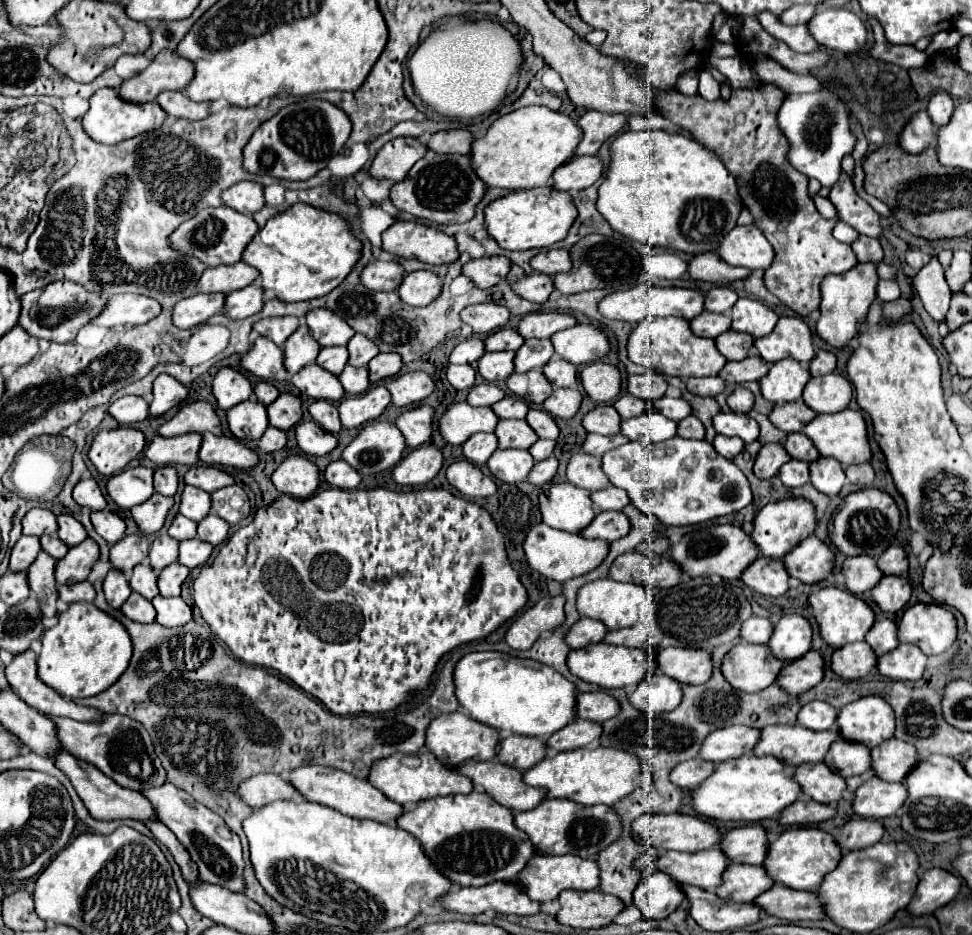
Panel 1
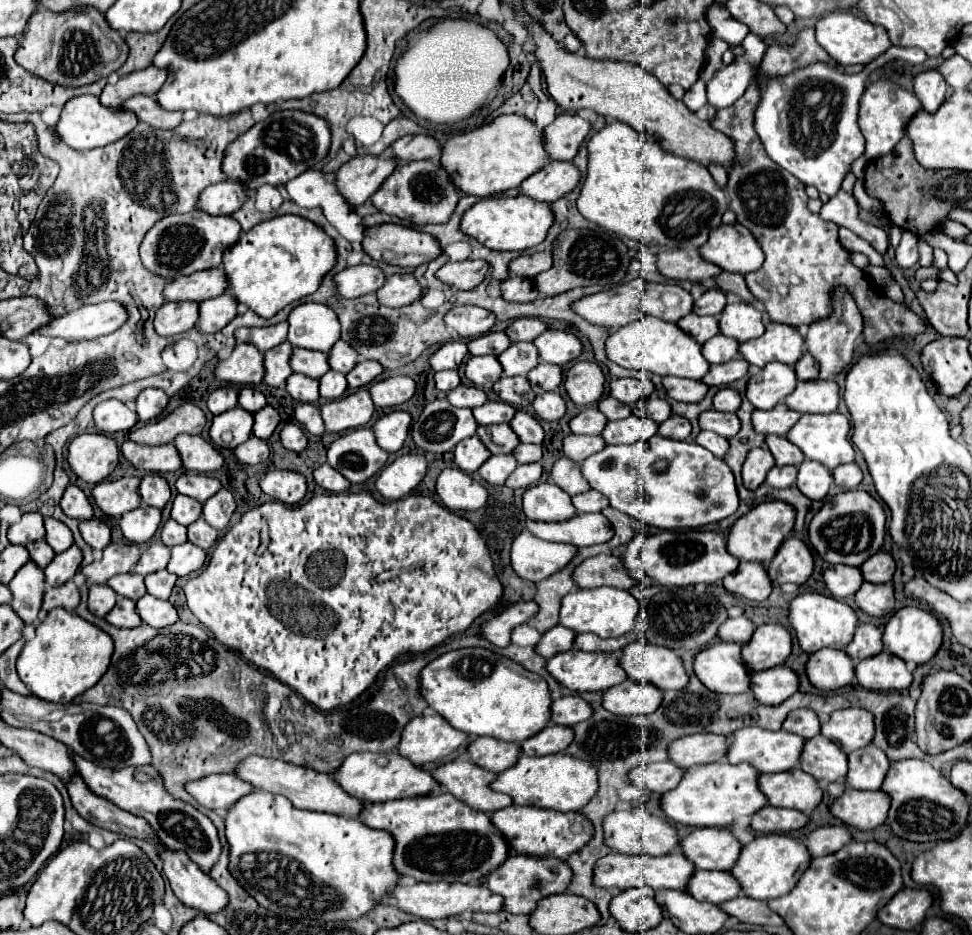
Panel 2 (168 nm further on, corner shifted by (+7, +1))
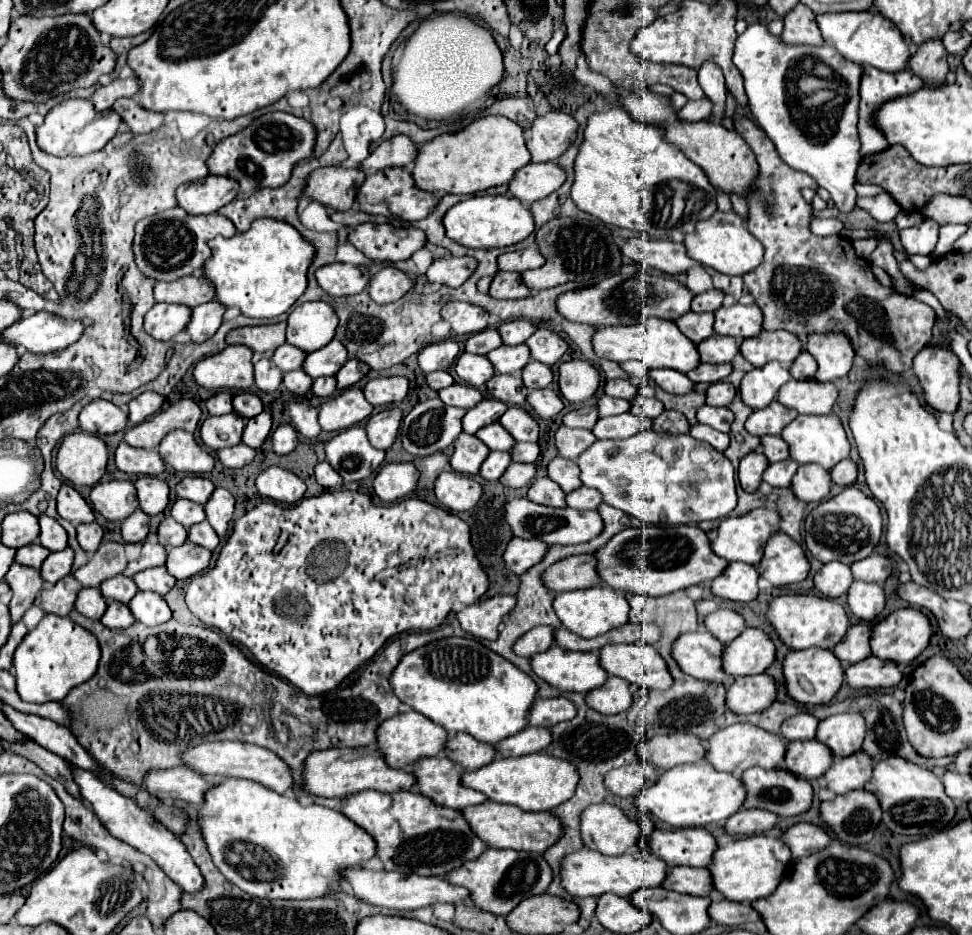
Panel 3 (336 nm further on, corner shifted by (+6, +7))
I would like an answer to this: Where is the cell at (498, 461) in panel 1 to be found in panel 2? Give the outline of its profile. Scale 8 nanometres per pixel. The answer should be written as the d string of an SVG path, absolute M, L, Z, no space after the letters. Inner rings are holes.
M497 454L497 456L491 456L479 468L479 474L485 482L501 486L501 484L505 484L507 476L515 470L515 466L517 466L517 460L513 458L513 454Z

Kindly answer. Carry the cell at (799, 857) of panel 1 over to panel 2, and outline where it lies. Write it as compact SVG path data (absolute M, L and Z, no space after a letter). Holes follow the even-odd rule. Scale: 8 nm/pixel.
M765 834L757 836L753 842L741 848L741 854L731 868L731 874L739 882L743 896L769 902L773 898L779 898L781 894L787 894L795 886L797 878L801 878L809 862L811 858L809 854L805 854L805 846L801 846L801 842L785 834Z

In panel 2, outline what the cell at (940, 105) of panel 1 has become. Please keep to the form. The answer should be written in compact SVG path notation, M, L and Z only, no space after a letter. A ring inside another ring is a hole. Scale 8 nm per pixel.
M929 68L929 70L923 70L923 72L915 74L913 88L915 88L917 98L923 104L923 110L935 112L943 104L943 100L945 100L947 82L945 82L945 78L937 70Z

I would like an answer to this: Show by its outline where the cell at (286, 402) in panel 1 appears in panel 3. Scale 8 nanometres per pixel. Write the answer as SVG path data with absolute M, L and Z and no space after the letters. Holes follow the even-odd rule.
M266 408L262 414L254 416L254 420L248 420L246 422L242 442L248 444L250 448L256 448L258 450L264 444L264 440L268 438L270 428L272 428L272 412Z

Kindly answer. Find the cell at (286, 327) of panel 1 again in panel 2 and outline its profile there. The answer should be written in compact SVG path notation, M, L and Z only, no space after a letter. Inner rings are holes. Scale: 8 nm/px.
M279 322L267 328L239 328L235 330L235 338L253 344L261 352L267 352L287 340L287 328L289 328L287 322Z

